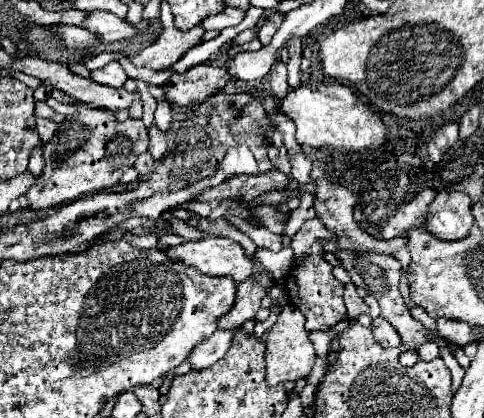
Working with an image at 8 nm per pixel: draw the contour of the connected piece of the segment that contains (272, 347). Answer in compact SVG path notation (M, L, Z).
M288 305L282 309L282 313L278 315L278 321L268 331L268 337L266 337L266 363L268 363L266 381L268 381L268 385L298 381L298 379L304 379L310 375L316 353L308 339L308 331L304 329L304 323L306 323L304 313L300 309L296 309L294 305Z

